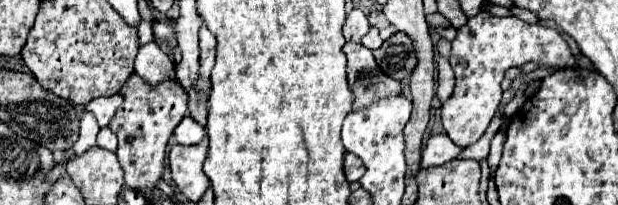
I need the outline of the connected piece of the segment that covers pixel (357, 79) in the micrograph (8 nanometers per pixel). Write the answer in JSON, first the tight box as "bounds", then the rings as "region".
{"bounds":[345,44,403,110],"region":[[[345,44],[347,56],[347,80],[355,96],[353,110],[361,110],[377,102],[379,98],[399,96],[403,86],[399,80],[393,80],[377,66],[373,52],[361,44]]]}

